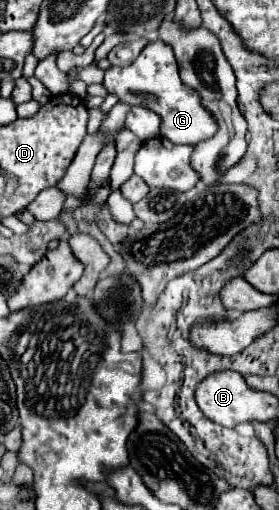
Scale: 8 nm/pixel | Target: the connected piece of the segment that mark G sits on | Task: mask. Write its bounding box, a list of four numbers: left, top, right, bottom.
[104,40,216,144]

